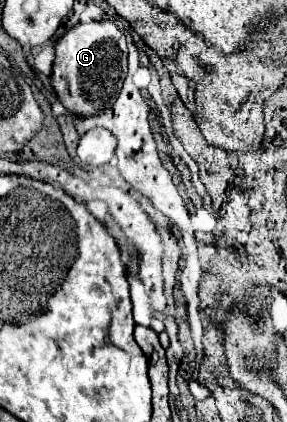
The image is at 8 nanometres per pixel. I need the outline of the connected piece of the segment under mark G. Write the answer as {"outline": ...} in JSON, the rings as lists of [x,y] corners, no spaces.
{"outline":[[[91,21],[71,27],[55,45],[55,61],[51,83],[65,105],[77,117],[101,115],[121,93],[121,81],[127,73],[127,45],[123,31],[111,21]]]}

